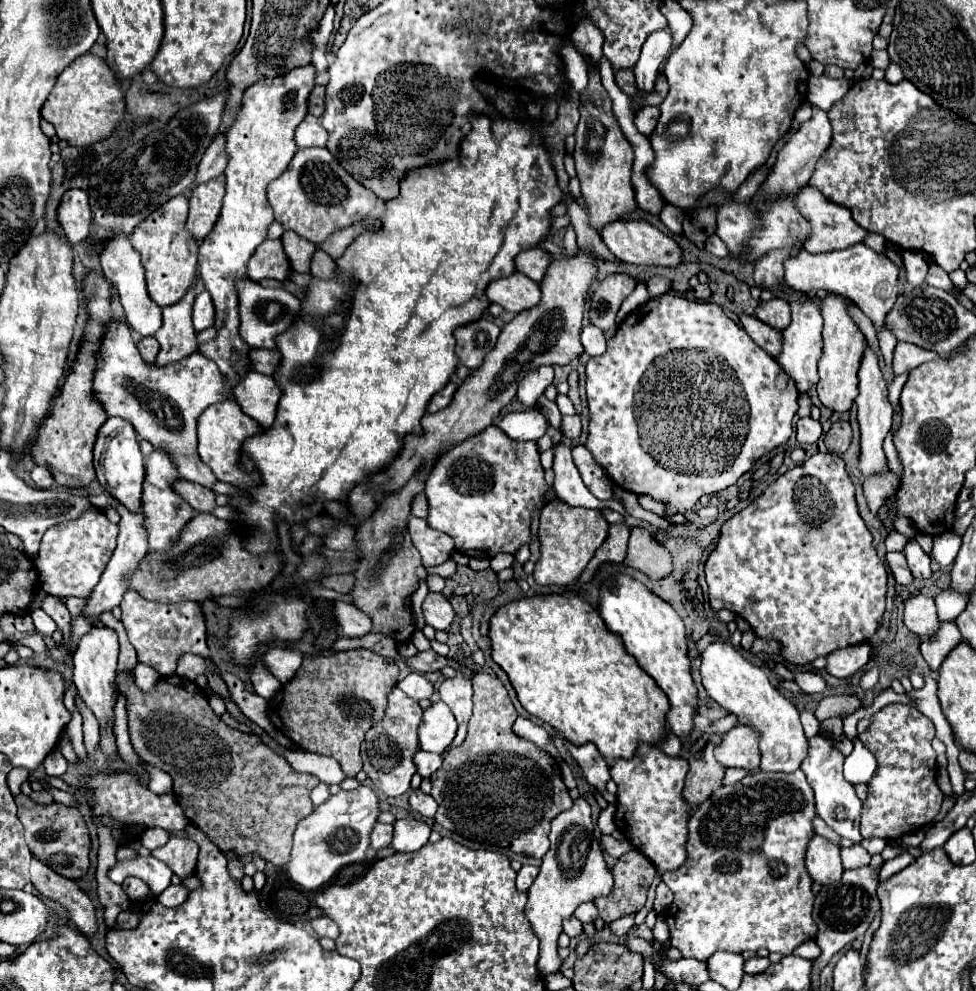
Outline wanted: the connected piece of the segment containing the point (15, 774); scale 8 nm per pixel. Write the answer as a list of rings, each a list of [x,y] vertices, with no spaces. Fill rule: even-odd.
[[[13,768],[13,770],[9,772],[7,784],[9,784],[9,790],[11,790],[13,796],[21,793],[21,784],[27,780],[27,776],[29,776],[29,772],[27,772],[25,768]]]

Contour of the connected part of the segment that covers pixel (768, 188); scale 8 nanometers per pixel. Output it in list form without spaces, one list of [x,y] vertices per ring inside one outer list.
[[[815,108],[813,110],[813,118],[809,122],[803,122],[801,128],[797,128],[791,134],[787,134],[787,142],[785,142],[785,146],[777,154],[777,162],[773,166],[773,172],[769,174],[767,182],[761,186],[757,196],[761,196],[761,194],[775,196],[775,194],[781,194],[781,192],[797,192],[803,184],[807,184],[809,178],[813,176],[817,160],[829,148],[831,136],[833,136],[833,132],[831,132],[831,124],[829,124],[827,112]]]

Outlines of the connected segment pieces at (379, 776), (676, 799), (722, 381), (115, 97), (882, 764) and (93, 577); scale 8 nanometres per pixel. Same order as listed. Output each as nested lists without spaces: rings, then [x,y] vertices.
[[[397,686],[389,692],[387,700],[389,700],[389,704],[387,704],[383,720],[365,734],[365,740],[361,744],[361,758],[363,758],[363,770],[367,772],[369,780],[375,784],[375,788],[379,792],[383,792],[385,796],[395,798],[409,790],[411,778],[415,774],[413,756],[419,750],[417,726],[421,722],[423,710],[419,706],[419,702],[415,702],[407,694],[399,692]]]
[[[641,744],[633,760],[617,760],[611,768],[611,778],[619,788],[615,826],[625,834],[635,850],[639,850],[653,862],[659,876],[663,876],[663,872],[681,868],[687,860],[687,824],[693,812],[691,804],[683,800],[687,772],[689,764],[685,758],[667,756],[665,752],[659,752],[659,748],[649,744]]]
[[[663,294],[659,298],[651,298],[635,312],[631,312],[617,328],[617,334],[607,340],[607,352],[587,362],[587,404],[589,404],[589,436],[585,448],[593,454],[593,460],[605,470],[605,474],[623,490],[635,496],[651,496],[655,502],[661,502],[667,510],[689,514],[695,510],[699,498],[703,494],[721,492],[733,486],[745,472],[753,468],[753,464],[769,454],[771,450],[785,444],[791,436],[791,422],[797,412],[799,392],[795,382],[781,370],[781,366],[761,348],[757,346],[747,332],[739,324],[735,324],[721,306],[709,302],[695,302],[673,294]]]
[[[87,52],[71,62],[57,78],[47,102],[41,108],[41,116],[51,122],[61,140],[73,146],[87,146],[95,140],[111,136],[117,122],[123,118],[125,98],[119,90],[119,82],[103,58]]]
[[[889,704],[871,716],[869,728],[857,738],[877,758],[877,770],[867,784],[867,800],[863,802],[863,812],[861,812],[863,838],[879,836],[885,840],[895,840],[931,822],[939,814],[943,798],[945,798],[935,780],[937,778],[937,756],[935,756],[935,750],[931,748],[931,740],[935,738],[933,722],[927,716],[923,716],[915,706]]]
[[[87,508],[79,520],[71,520],[71,524],[57,524],[49,528],[41,540],[39,556],[35,560],[35,568],[39,572],[39,586],[57,598],[77,596],[89,598],[111,552],[115,550],[115,540],[119,534],[119,526],[109,522],[105,512],[99,508]]]

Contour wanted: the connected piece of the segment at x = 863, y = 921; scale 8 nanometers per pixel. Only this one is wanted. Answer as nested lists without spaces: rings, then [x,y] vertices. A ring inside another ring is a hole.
[[[863,866],[857,870],[845,870],[841,880],[835,884],[829,884],[827,888],[821,888],[815,906],[813,906],[813,920],[819,926],[815,942],[823,950],[823,954],[815,960],[813,974],[821,972],[821,968],[847,944],[851,944],[857,936],[865,934],[869,924],[873,922],[875,914],[881,910],[879,898],[877,898],[877,884],[879,884],[879,874],[871,866]]]

